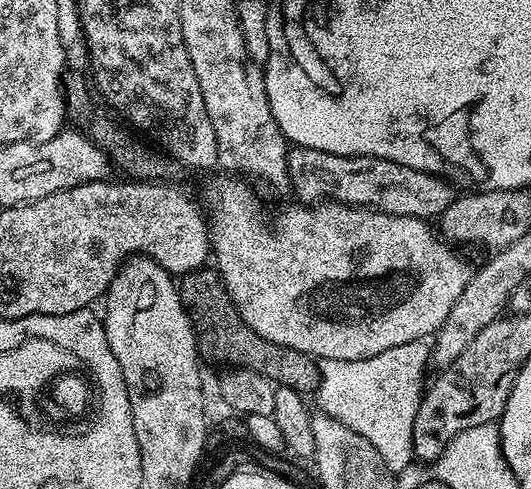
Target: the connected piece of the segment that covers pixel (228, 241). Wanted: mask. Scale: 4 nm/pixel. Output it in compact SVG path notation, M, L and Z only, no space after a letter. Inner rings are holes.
M228 179L232 180L216 181L206 196L207 205L205 204L205 207L208 209L212 260L216 265L218 275L222 278L222 285L225 286L226 293L230 295L230 301L236 306L240 316L244 318L247 327L256 334L260 334L260 338L264 338L268 342L276 342L282 348L300 350L319 361L340 359L352 362L353 360L372 358L394 346L401 346L413 340L425 341L427 338L433 337L438 327L448 318L448 314L452 314L452 306L456 306L456 300L460 298L460 294L464 294L464 288L468 286L472 275L472 267L470 268L469 262L458 253L461 251L455 250L447 241L439 238L435 229L427 221L411 216L376 212L372 208L355 208L337 202L323 202L313 206L293 202L294 204L288 205L269 224L265 214L262 213L262 204L258 201L257 194L248 185L241 184L243 182L241 179Z

